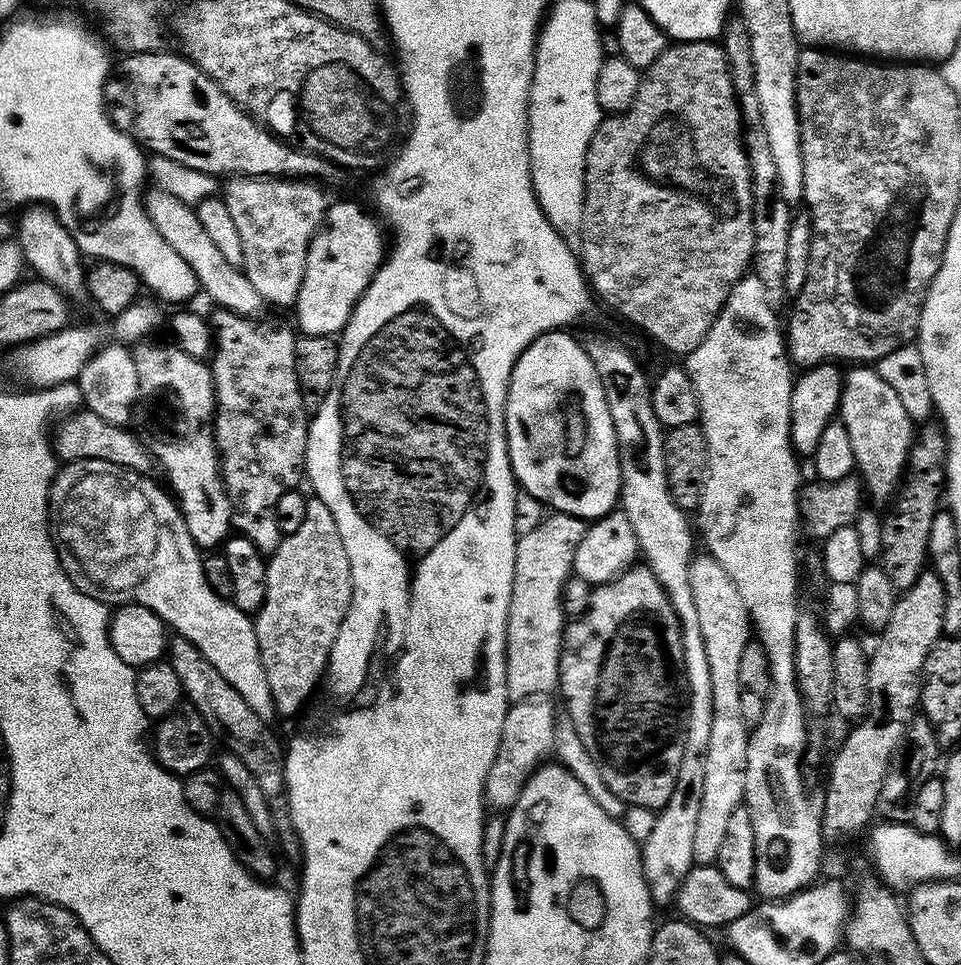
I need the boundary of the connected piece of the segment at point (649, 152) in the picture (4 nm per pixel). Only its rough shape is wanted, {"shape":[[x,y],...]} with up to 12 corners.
{"shape":[[672,42],[586,150],[578,259],[668,352],[754,250],[724,49]]}

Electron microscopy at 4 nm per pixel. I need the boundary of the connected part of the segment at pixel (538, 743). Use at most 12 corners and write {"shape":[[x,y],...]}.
{"shape":[[513,703],[484,783],[504,814],[553,755],[556,708]]}

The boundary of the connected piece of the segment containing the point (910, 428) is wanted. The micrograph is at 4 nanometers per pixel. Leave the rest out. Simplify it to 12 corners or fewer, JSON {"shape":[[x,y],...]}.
{"shape":[[872,366],[844,372],[838,418],[863,487],[897,495],[914,421]]}

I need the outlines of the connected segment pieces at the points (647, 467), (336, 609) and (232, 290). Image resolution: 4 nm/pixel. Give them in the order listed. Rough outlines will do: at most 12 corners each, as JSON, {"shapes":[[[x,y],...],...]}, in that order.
{"shapes":[[[583,341],[614,422],[619,507],[680,619],[682,762],[640,861],[653,905],[694,866],[714,694],[650,376]],[[334,514],[267,557],[254,616],[279,715],[317,691],[351,601]],[[158,187],[144,208],[217,309],[249,318],[266,305],[222,258],[189,205]]]}

